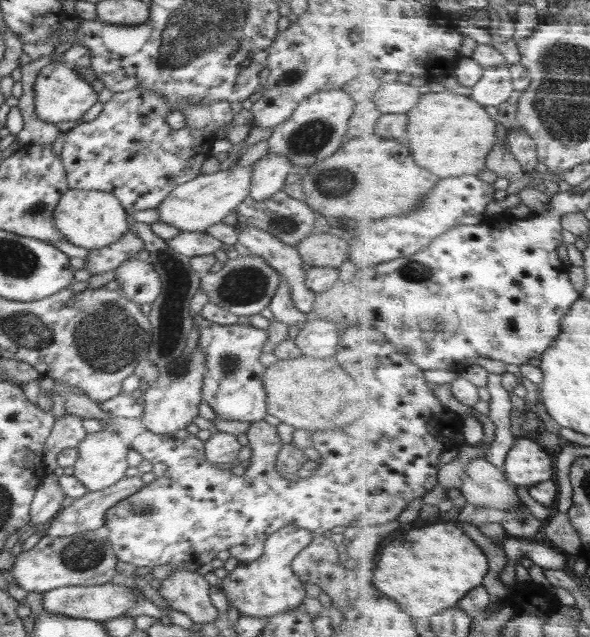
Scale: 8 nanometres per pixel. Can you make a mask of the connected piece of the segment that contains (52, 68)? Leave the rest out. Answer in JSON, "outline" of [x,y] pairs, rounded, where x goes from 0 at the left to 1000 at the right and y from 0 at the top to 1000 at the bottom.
{"outline":[[[86,97],[68,111],[58,132],[58,144],[63,184],[83,196],[139,187],[168,155],[168,148],[159,144],[153,130],[136,121],[124,107],[110,105],[100,97]]]}

